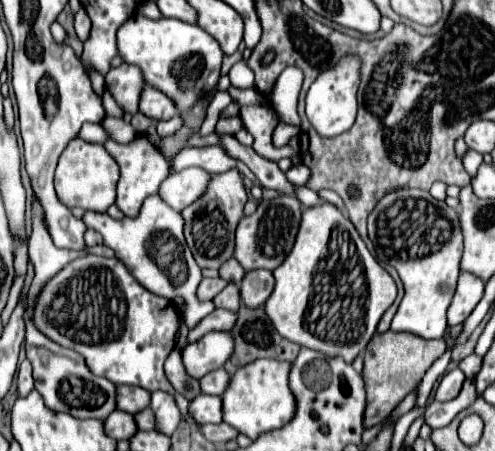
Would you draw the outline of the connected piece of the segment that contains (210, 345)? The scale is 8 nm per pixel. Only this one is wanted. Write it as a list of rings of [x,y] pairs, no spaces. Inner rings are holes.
[[[209,332],[199,342],[181,350],[183,366],[191,378],[201,378],[225,364],[233,352],[233,336],[229,332]]]

